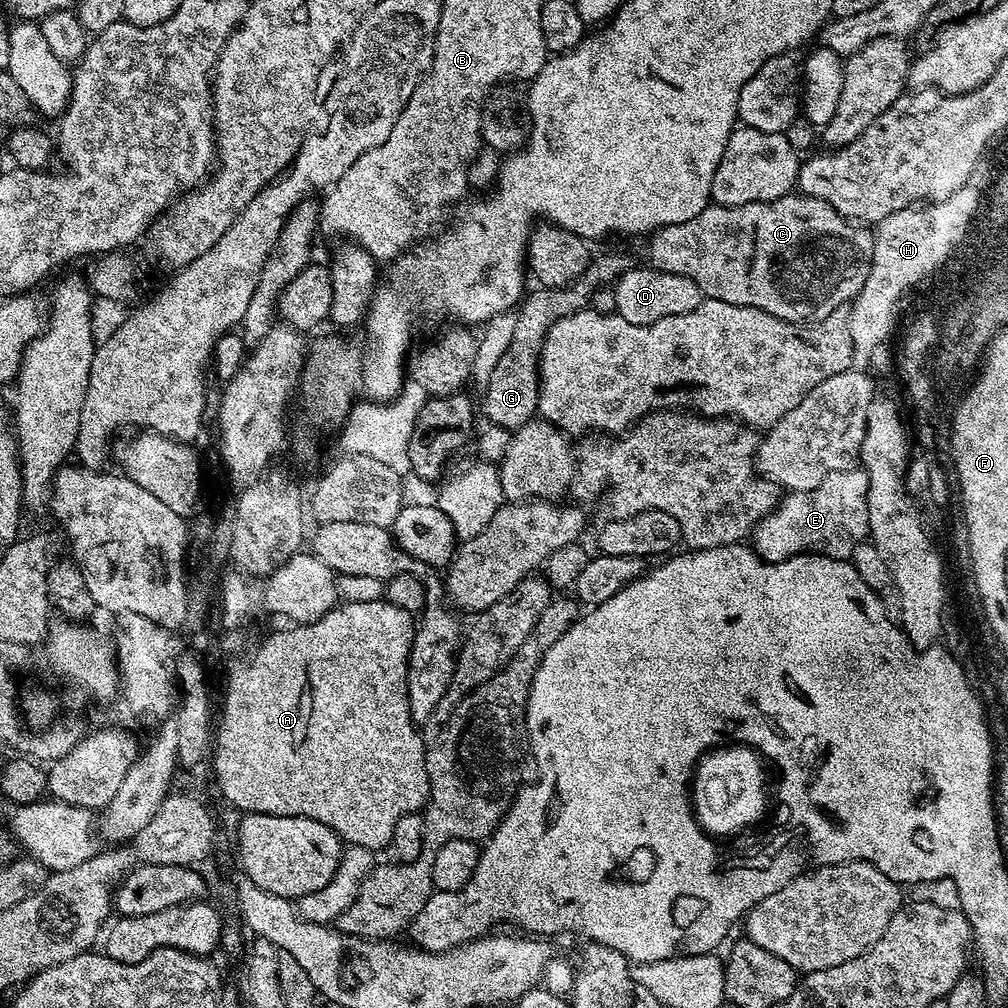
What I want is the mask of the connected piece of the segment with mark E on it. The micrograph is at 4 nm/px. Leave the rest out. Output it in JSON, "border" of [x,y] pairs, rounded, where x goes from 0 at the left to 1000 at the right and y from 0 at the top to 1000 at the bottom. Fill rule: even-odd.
{"border":[[[828,467],[808,486],[781,489],[769,507],[749,521],[744,536],[747,547],[759,559],[774,559],[799,550],[842,555],[850,541],[860,535],[861,524],[861,489],[845,492],[845,508],[841,508],[841,472],[836,472],[835,467]],[[833,476],[837,476],[837,516],[833,516]]]}

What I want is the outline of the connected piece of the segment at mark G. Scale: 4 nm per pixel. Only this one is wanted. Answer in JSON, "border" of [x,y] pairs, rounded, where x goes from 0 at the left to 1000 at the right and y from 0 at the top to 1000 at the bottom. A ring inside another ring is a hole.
{"border":[[[613,250],[595,252],[592,255],[590,253],[568,285],[556,287],[533,285],[530,290],[525,289],[519,295],[511,311],[510,330],[506,343],[502,345],[502,350],[498,351],[480,382],[480,409],[485,420],[508,429],[531,414],[536,397],[536,353],[540,346],[541,333],[547,323],[558,315],[574,310],[586,299],[590,290],[608,283],[617,272],[630,265],[630,262],[630,258],[623,253]]]}

